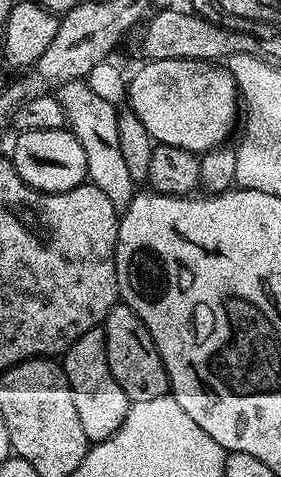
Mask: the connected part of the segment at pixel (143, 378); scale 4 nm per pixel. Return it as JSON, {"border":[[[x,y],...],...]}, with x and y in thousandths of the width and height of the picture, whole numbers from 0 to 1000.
{"border":[[[416,635],[388,652],[359,688],[374,702],[388,778],[402,778],[402,795],[431,803],[431,820],[445,820],[452,834],[466,841],[512,841],[598,830],[587,761],[559,736],[559,719],[544,719],[544,702],[530,702],[530,686],[502,677],[495,662],[456,639]]]}

